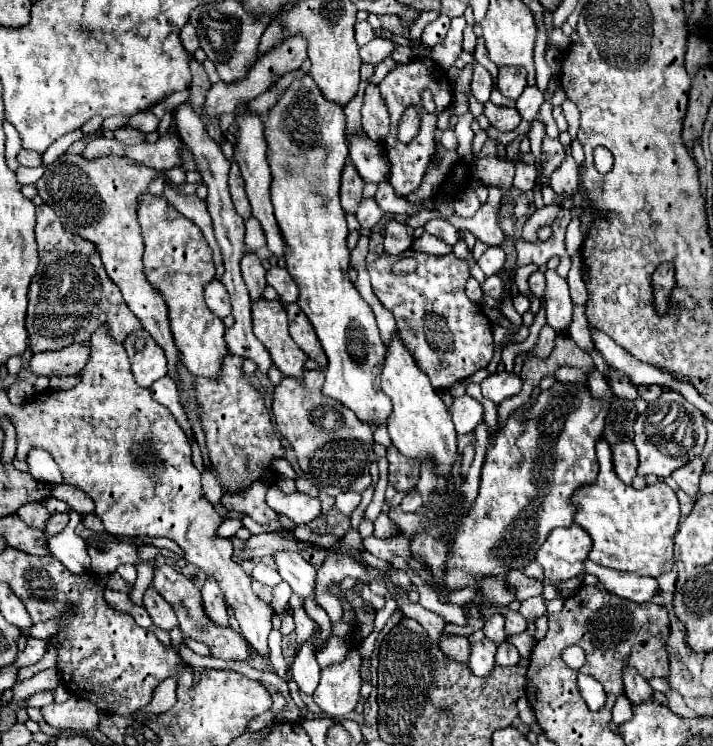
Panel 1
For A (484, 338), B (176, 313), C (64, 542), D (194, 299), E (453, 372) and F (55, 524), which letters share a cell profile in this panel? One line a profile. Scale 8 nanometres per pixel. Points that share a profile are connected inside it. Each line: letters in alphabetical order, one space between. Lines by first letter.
A E
B D
C
F

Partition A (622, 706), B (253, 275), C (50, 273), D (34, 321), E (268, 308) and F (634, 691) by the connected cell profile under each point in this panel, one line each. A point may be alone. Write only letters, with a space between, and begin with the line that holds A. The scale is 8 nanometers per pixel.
A
B
C D
E
F

